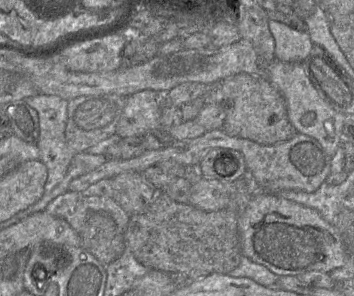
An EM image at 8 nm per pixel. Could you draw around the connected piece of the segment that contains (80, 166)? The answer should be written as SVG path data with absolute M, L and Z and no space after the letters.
M38 94L28 97L24 101L38 113L39 118L39 139L37 147L40 151L40 160L46 165L47 180L44 186L42 197L27 209L18 212L18 220L25 215L44 211L46 206L57 196L68 191L70 182L84 175L107 161L105 154L91 154L87 152L75 153L67 144L65 129L67 123L68 101L56 95Z

